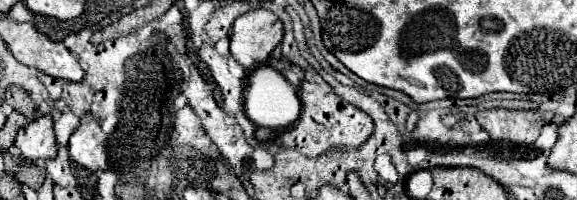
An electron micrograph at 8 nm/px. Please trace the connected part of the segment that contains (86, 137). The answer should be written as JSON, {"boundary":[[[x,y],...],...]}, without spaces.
{"boundary":[[[86,113],[80,117],[78,129],[70,135],[68,153],[78,165],[82,165],[90,171],[109,169],[107,138],[106,133],[100,129],[98,119],[94,119],[90,113]]]}

